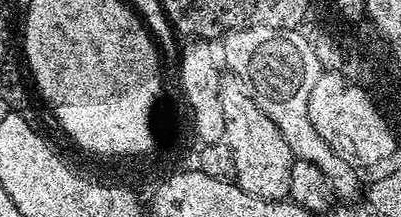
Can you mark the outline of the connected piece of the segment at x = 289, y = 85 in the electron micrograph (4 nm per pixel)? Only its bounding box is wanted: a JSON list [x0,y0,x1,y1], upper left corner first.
[220,25,360,201]

